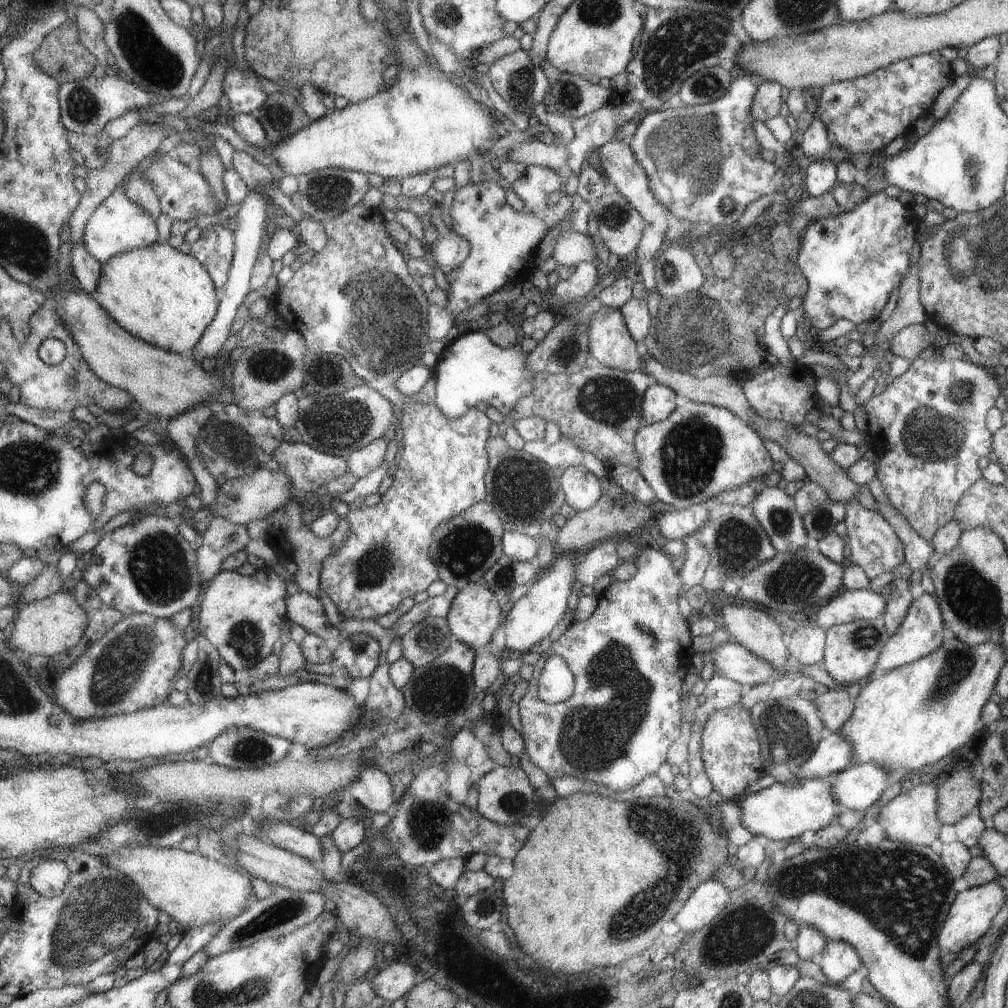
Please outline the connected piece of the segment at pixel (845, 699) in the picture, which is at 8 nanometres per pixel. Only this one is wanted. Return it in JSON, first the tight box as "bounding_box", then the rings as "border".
{"bounding_box":[812,689,853,732],"border":[[[827,689],[812,701],[817,716],[829,732],[836,732],[837,728],[849,718],[852,713],[853,702],[844,689]]]}

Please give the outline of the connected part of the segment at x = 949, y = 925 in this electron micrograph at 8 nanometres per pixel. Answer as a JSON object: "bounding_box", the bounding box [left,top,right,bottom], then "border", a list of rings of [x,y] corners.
{"bounding_box":[936,880,1007,954],"border":[[[997,880],[956,893],[937,933],[936,941],[941,954],[947,952],[958,954],[962,948],[976,943],[977,938],[989,928],[993,916],[1005,904],[1005,900],[1007,896],[1002,887],[998,886]]]}

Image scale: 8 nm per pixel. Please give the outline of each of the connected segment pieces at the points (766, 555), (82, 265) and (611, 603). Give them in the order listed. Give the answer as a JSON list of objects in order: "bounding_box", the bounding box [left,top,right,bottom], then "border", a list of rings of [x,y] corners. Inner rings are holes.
[{"bounding_box":[691,503,775,592],"border":[[[719,503],[711,507],[709,512],[707,522],[691,535],[695,535],[697,542],[703,544],[709,552],[709,562],[705,567],[700,585],[705,592],[717,592],[725,578],[739,582],[743,574],[759,566],[763,560],[769,560],[775,554],[775,549],[761,525],[755,520],[749,505]]]},{"bounding_box":[71,240,103,294],"border":[[[83,240],[73,243],[71,256],[72,269],[78,284],[87,294],[95,294],[97,284],[99,284],[99,280],[103,276],[102,262],[93,258],[93,255],[87,252]]]},{"bounding_box":[517,543,694,791],"border":[[[647,543],[646,547],[641,550],[633,559],[635,565],[635,572],[625,581],[615,580],[610,578],[608,586],[600,592],[597,596],[597,608],[593,611],[586,620],[573,620],[568,624],[563,633],[554,640],[550,646],[540,654],[537,662],[532,664],[533,672],[529,678],[528,686],[521,699],[517,702],[519,714],[519,728],[518,733],[524,742],[525,754],[527,758],[542,770],[550,779],[561,778],[561,776],[571,776],[581,780],[581,782],[593,782],[599,784],[612,791],[622,791],[629,786],[637,784],[651,773],[655,773],[659,765],[666,758],[666,750],[672,742],[680,735],[679,725],[681,712],[679,711],[679,701],[681,697],[681,682],[684,676],[689,672],[690,660],[694,652],[690,648],[692,636],[689,632],[688,622],[681,614],[677,606],[677,599],[679,598],[681,580],[679,579],[679,571],[674,568],[671,562],[671,557],[663,553],[659,548],[652,548]],[[549,656],[559,656],[565,660],[565,664],[569,667],[573,675],[573,690],[571,696],[564,701],[547,704],[538,698],[536,694],[536,685],[538,684],[538,676],[542,670],[545,660]]]}]

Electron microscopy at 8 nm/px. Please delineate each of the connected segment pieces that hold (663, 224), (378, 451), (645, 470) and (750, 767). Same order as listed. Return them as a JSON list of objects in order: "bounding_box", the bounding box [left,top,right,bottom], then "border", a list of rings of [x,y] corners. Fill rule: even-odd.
[{"bounding_box":[595,138,672,298],"border":[[[612,138],[609,142],[599,146],[595,151],[603,170],[604,178],[607,178],[608,182],[615,186],[616,192],[627,200],[627,204],[629,204],[643,220],[643,234],[641,234],[641,238],[634,248],[631,258],[634,258],[637,264],[634,272],[635,278],[640,280],[641,284],[643,284],[643,288],[645,288],[645,296],[643,296],[643,298],[648,298],[650,295],[657,293],[651,260],[663,247],[663,234],[665,234],[665,228],[667,228],[668,221],[672,217],[669,215],[669,212],[667,212],[667,208],[661,206],[661,204],[651,196],[651,191],[647,188],[647,176],[643,174],[643,170],[641,170],[639,164],[635,162],[635,156],[633,156],[629,145],[627,146],[623,144],[623,142]]]},{"bounding_box":[347,437,388,478],"border":[[[388,437],[380,438],[365,448],[360,448],[351,453],[347,458],[347,470],[359,478],[371,474],[375,468],[379,468],[385,462]]]},{"bounding_box":[633,400,773,510],"border":[[[686,400],[679,401],[663,420],[640,427],[633,438],[633,450],[637,457],[636,469],[651,487],[654,498],[681,510],[702,503],[719,492],[739,489],[751,480],[763,478],[772,471],[773,466],[759,434],[747,422],[724,408]]]},{"bounding_box":[699,703,764,801],"border":[[[739,703],[721,710],[713,710],[701,729],[699,752],[703,772],[713,792],[717,792],[726,801],[740,798],[743,790],[764,774],[764,762],[759,758],[759,740],[749,714],[750,712],[741,708]]]}]

